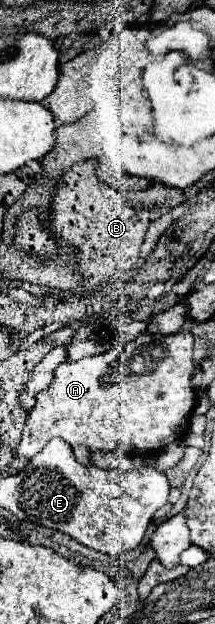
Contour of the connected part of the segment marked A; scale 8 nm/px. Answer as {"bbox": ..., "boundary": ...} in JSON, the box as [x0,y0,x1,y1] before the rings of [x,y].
{"bbox":[18,332,198,460],"boundary":[[[144,332],[144,334],[140,334],[134,342],[128,342],[128,344],[118,346],[118,348],[114,346],[114,348],[110,348],[110,350],[104,352],[104,354],[88,356],[88,358],[82,358],[82,360],[78,360],[78,362],[64,362],[64,364],[60,364],[60,366],[56,368],[56,372],[54,372],[54,384],[52,384],[48,390],[44,390],[44,392],[38,394],[36,406],[34,406],[34,408],[30,410],[30,414],[28,414],[28,420],[26,420],[26,426],[24,426],[24,432],[22,432],[22,442],[20,442],[20,446],[18,446],[18,454],[20,454],[22,458],[30,460],[30,458],[36,456],[38,452],[42,452],[42,448],[44,448],[44,446],[48,444],[48,440],[52,440],[54,436],[66,440],[72,448],[76,448],[76,446],[86,446],[90,452],[114,452],[121,450],[134,452],[134,454],[142,454],[142,456],[154,456],[154,454],[158,454],[162,448],[166,448],[168,444],[172,444],[172,442],[176,442],[176,440],[180,438],[178,428],[184,428],[184,436],[186,436],[188,422],[190,422],[190,414],[192,414],[192,410],[194,410],[194,406],[196,406],[196,398],[198,398],[198,396],[196,396],[196,388],[194,388],[194,384],[192,384],[192,376],[194,376],[194,372],[196,372],[196,362],[194,362],[194,358],[192,358],[192,346],[194,346],[194,334],[190,334],[190,332],[178,332],[178,334],[172,334],[172,336],[160,336],[160,334],[152,336],[152,334]]]}

